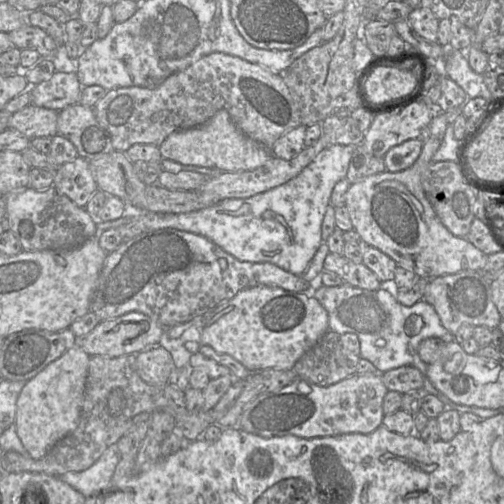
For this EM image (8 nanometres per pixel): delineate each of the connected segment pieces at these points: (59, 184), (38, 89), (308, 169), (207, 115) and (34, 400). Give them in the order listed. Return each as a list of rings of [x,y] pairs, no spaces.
[[[82,157],[64,163],[53,173],[54,188],[79,207],[84,208],[90,197],[99,189],[89,161]]]
[[[55,72],[49,80],[31,85],[31,104],[59,112],[79,103],[82,89],[76,73]]]
[[[329,145],[293,179],[249,198],[224,199],[212,206],[188,213],[149,212],[138,217],[142,219],[148,231],[173,228],[195,233],[206,237],[239,261],[269,262],[292,274],[301,276],[322,243],[321,227],[326,210],[331,205],[332,191],[337,182],[346,178],[355,148],[355,145]]]
[[[221,52],[203,56],[184,70],[170,75],[156,88],[131,86],[108,90],[93,106],[96,119],[111,136],[114,150],[120,152],[126,152],[135,144],[159,147],[171,133],[201,126],[221,109],[229,113],[232,121],[246,136],[269,150],[272,150],[274,143],[283,134],[301,125],[298,103],[292,97],[281,74]]]
[[[74,345],[26,381],[17,399],[14,425],[19,439],[32,459],[43,458],[59,440],[77,428],[90,357],[80,346]]]

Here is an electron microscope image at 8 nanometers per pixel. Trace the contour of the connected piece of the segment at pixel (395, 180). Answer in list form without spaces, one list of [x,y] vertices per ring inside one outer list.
[[[434,111],[429,123],[430,137],[423,142],[421,153],[412,166],[399,172],[386,170],[355,182],[345,195],[353,229],[363,241],[424,279],[463,270],[480,271],[487,262],[487,255],[466,237],[457,237],[444,226],[422,187],[422,174],[442,143],[447,125],[445,113]]]

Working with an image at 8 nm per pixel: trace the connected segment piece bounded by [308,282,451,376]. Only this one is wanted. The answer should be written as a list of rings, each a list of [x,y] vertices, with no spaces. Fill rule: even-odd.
[[[318,282],[309,284],[310,295],[317,299],[328,313],[329,330],[357,335],[361,357],[372,362],[378,373],[401,366],[414,366],[425,376],[428,364],[422,361],[418,353],[421,341],[426,338],[451,338],[434,307],[423,299],[412,306],[404,306],[397,301],[392,290],[367,290],[347,283],[334,287]]]

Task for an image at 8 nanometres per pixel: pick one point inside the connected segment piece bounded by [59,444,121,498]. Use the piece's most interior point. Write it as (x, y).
(96, 478)

